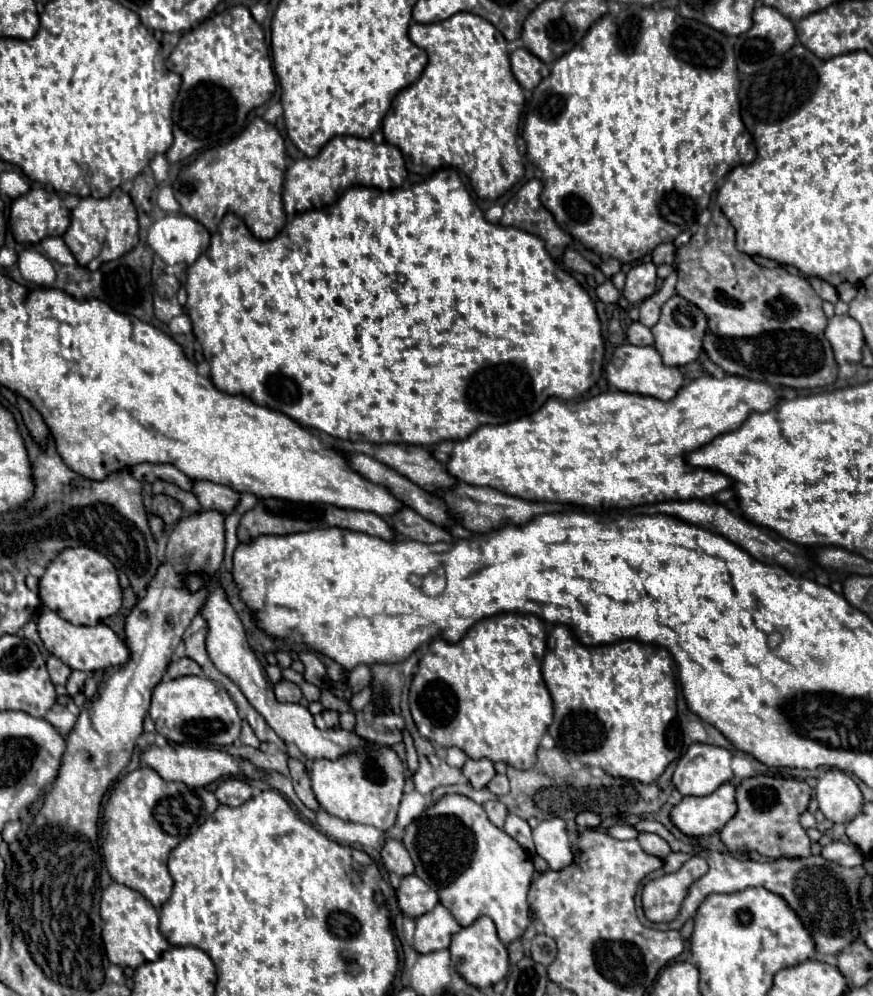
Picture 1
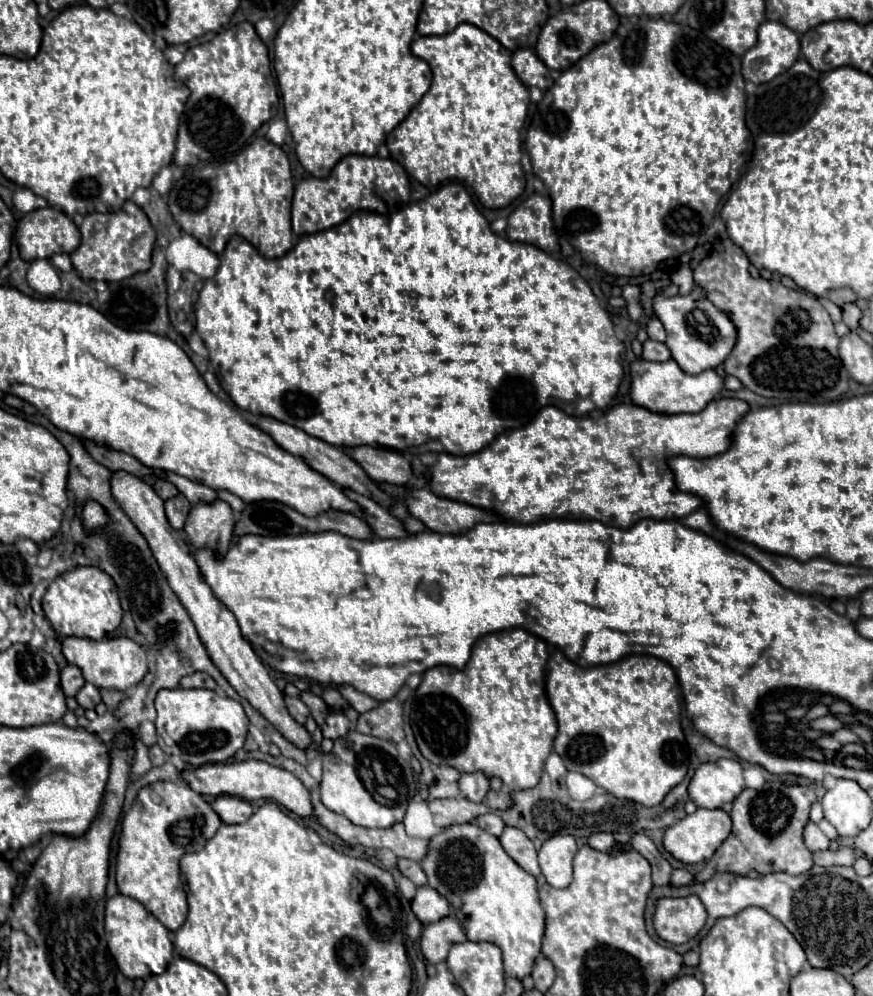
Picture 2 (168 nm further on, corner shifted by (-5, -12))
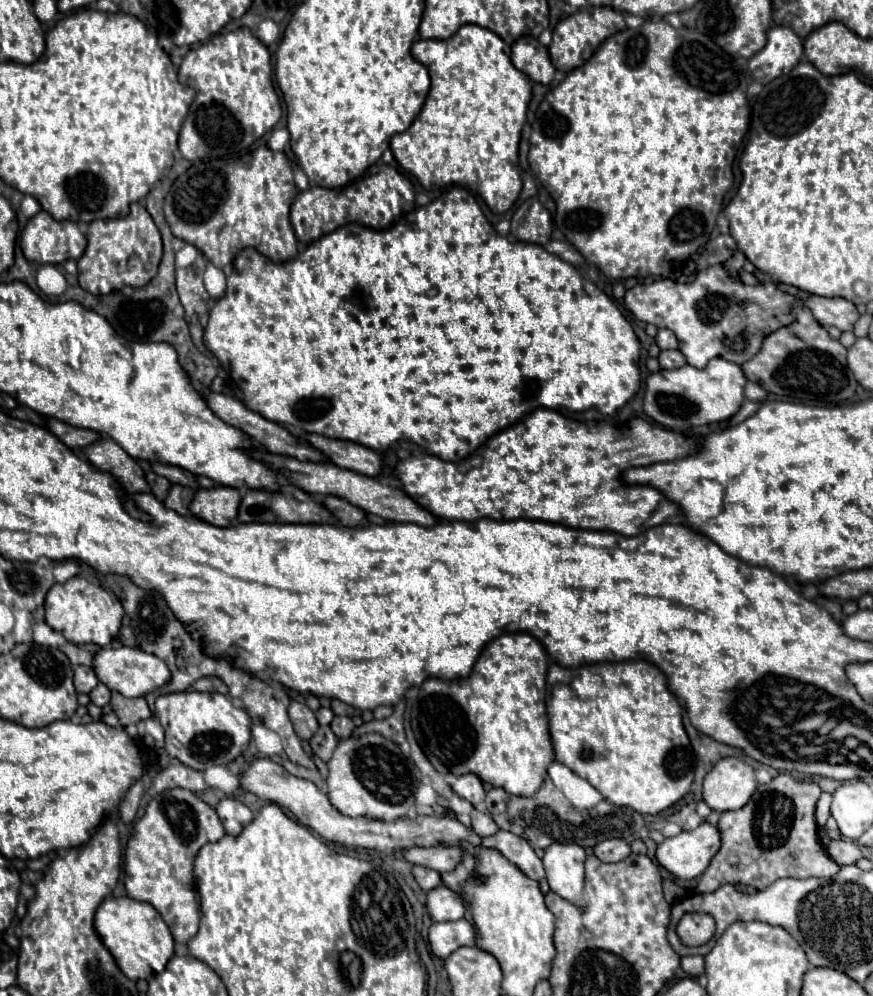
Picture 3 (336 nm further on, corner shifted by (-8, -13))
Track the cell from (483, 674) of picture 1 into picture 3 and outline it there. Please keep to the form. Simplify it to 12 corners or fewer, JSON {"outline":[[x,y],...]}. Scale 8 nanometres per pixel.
{"outline":[[492,640],[428,678],[416,740],[438,772],[532,796],[554,760],[548,654]]}

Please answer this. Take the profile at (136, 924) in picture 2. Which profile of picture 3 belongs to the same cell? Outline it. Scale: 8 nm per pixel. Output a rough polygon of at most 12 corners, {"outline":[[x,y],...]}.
{"outline":[[106,898],[94,916],[102,944],[130,980],[174,956],[148,902]]}

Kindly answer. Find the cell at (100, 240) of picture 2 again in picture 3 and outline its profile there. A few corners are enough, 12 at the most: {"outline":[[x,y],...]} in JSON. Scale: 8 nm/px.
{"outline":[[144,206],[94,220],[80,286],[108,296],[158,272],[162,238]]}

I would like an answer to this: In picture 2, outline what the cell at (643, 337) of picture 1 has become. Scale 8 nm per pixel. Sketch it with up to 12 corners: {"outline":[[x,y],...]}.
{"outline":[[647,339],[641,357],[647,361],[671,359],[665,343]]}

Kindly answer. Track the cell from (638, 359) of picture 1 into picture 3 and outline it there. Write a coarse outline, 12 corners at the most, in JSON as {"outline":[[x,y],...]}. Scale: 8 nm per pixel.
{"outline":[[720,358],[650,374],[644,412],[672,430],[720,424],[744,402]]}

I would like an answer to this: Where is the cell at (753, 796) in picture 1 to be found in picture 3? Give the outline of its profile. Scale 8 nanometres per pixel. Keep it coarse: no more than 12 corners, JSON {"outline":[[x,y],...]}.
{"outline":[[778,774],[718,820],[696,892],[840,872],[822,790]]}

